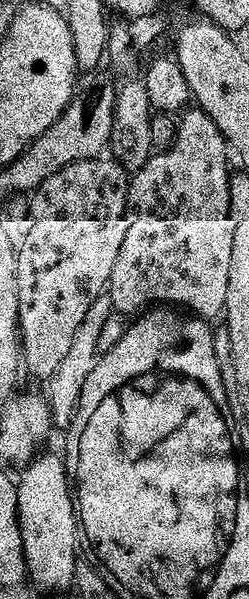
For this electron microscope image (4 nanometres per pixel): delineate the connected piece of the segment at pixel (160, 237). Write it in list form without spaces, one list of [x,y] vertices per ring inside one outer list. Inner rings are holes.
[[[198,106],[188,107],[179,118],[175,141],[148,164],[141,165],[135,177],[125,184],[127,213],[119,220],[119,241],[113,244],[105,296],[108,296],[111,308],[127,318],[142,313],[148,305],[178,306],[200,318],[222,317],[227,307],[229,282],[225,263],[225,228],[223,232],[225,209],[229,204],[227,141],[221,130],[217,130],[213,118],[206,116]]]

